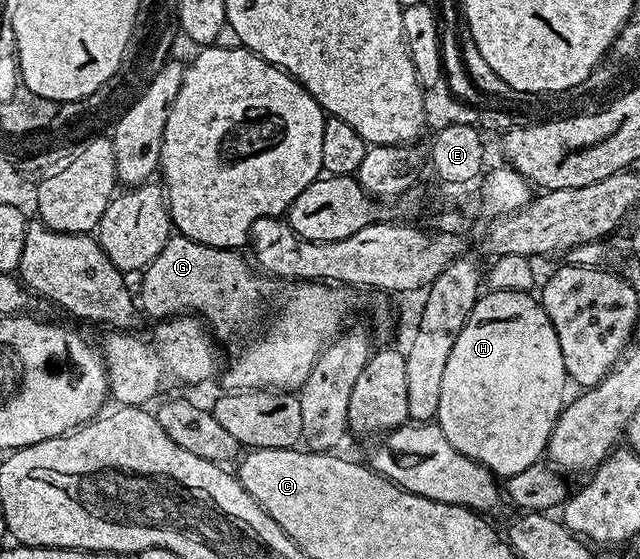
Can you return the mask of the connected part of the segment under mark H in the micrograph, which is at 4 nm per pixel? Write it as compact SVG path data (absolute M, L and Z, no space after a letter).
M487 290L480 295L478 302L473 306L471 316L465 322L465 326L457 334L453 342L453 351L449 353L449 362L445 362L445 378L441 382L441 406L437 406L437 423L439 428L449 438L449 446L461 454L465 454L470 460L477 461L487 468L496 477L506 478L529 466L540 463L544 459L547 451L547 443L553 434L553 426L557 418L563 412L567 384L569 377L565 370L565 358L561 358L561 342L557 342L557 334L553 330L553 322L545 314L542 303L538 299L531 297L530 291L514 292L513 290Z

